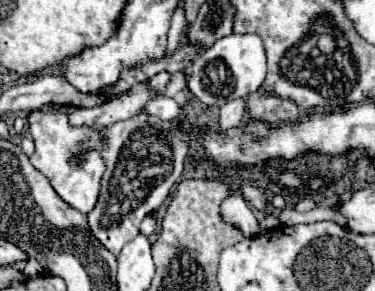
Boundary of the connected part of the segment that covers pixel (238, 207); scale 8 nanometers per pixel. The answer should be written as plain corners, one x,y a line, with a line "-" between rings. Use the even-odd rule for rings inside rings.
228,195
220,205
220,213
222,219
232,221
232,225
238,227
244,233
244,237
256,237
258,233
262,233
258,219
250,211
242,195

